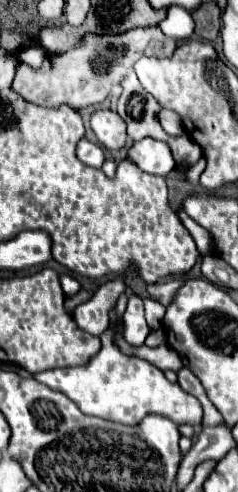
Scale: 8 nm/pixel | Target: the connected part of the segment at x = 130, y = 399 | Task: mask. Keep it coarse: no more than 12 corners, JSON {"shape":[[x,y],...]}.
{"shape":[[115,343],[35,379],[85,415],[201,425],[201,403]]}

